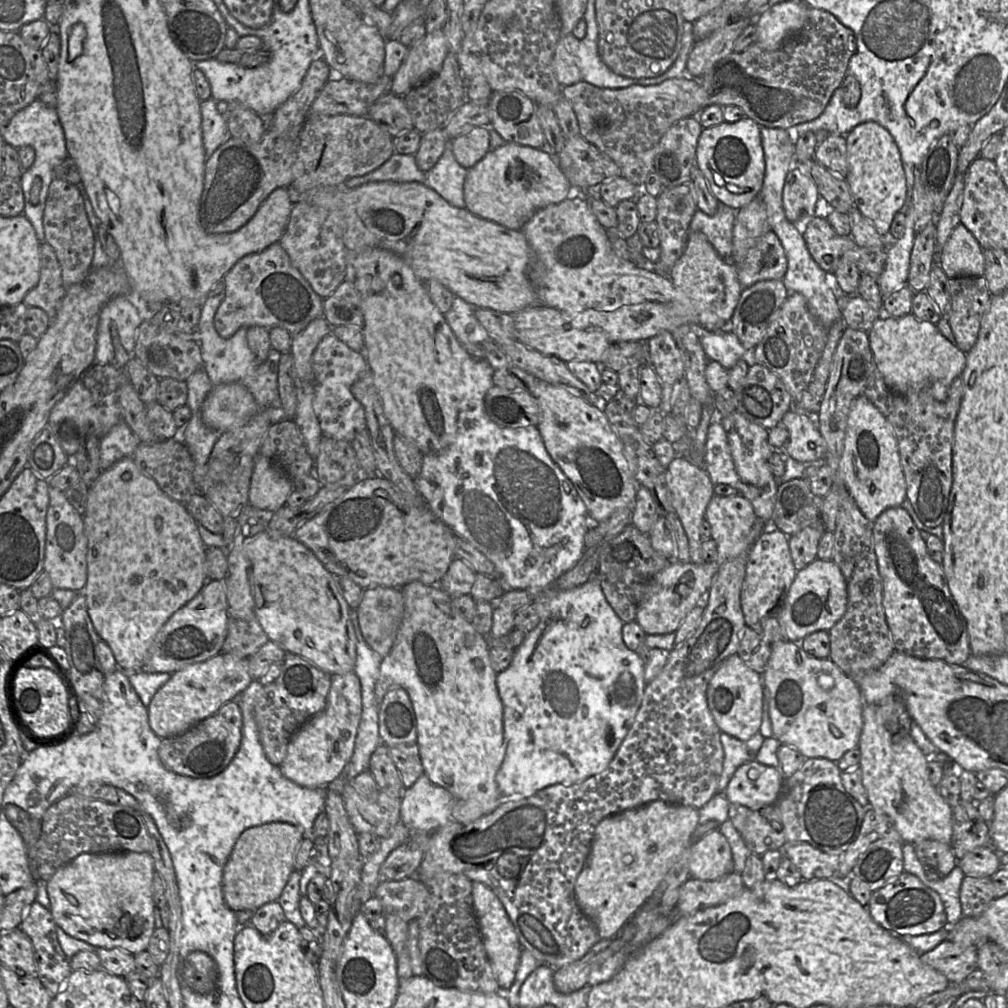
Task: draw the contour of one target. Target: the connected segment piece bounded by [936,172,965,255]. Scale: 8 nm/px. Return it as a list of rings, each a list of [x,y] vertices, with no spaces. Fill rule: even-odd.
[[[956,172],[953,186],[948,194],[943,210],[936,221],[937,255],[947,242],[954,228],[960,222],[960,209],[963,202],[965,174]]]

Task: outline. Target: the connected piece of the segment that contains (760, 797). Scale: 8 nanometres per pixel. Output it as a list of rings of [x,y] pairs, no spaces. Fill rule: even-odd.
[[[755,760],[741,765],[736,770],[723,793],[730,803],[760,810],[776,803],[783,778],[781,769],[763,765]],[[751,769],[756,769],[760,774],[756,780],[748,776]]]

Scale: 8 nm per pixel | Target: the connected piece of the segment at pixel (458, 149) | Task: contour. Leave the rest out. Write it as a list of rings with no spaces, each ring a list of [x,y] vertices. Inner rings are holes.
[[[474,127],[451,140],[449,146],[456,161],[468,170],[490,150],[490,134],[484,127]]]

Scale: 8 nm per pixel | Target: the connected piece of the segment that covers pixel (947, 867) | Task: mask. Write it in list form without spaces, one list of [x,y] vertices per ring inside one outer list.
[[[922,840],[913,844],[916,856],[925,868],[948,875],[957,867],[957,858],[949,844],[936,840]]]

